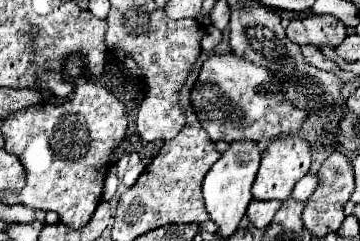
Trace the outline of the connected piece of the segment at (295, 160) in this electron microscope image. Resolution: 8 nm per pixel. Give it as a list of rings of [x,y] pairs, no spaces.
[[[299,136],[273,138],[261,154],[261,166],[251,188],[253,198],[255,200],[287,200],[295,182],[307,174],[309,166],[311,166],[311,146],[307,140]]]

